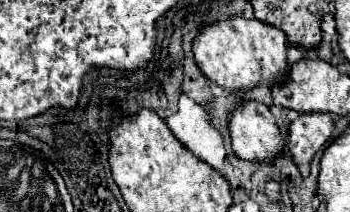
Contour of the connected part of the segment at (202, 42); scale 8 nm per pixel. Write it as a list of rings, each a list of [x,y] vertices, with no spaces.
[[[230,17],[212,25],[204,25],[200,35],[194,39],[192,51],[202,73],[226,91],[242,91],[254,87],[272,87],[284,83],[288,77],[288,57],[286,57],[288,39],[280,29],[274,29],[268,23],[258,19]]]

